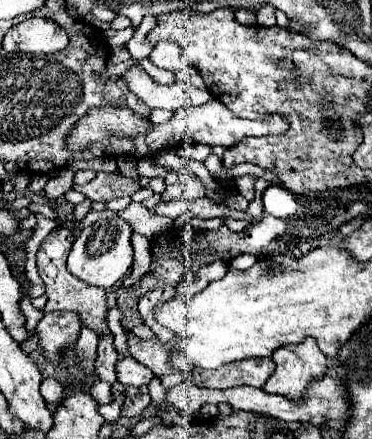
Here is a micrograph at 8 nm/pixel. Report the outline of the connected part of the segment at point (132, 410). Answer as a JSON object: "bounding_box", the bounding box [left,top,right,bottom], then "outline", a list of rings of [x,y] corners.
{"bounding_box":[122,394,150,418],"outline":[[[138,394],[134,398],[126,398],[124,404],[122,404],[122,416],[128,416],[128,418],[140,416],[148,404],[150,404],[148,394]]]}

